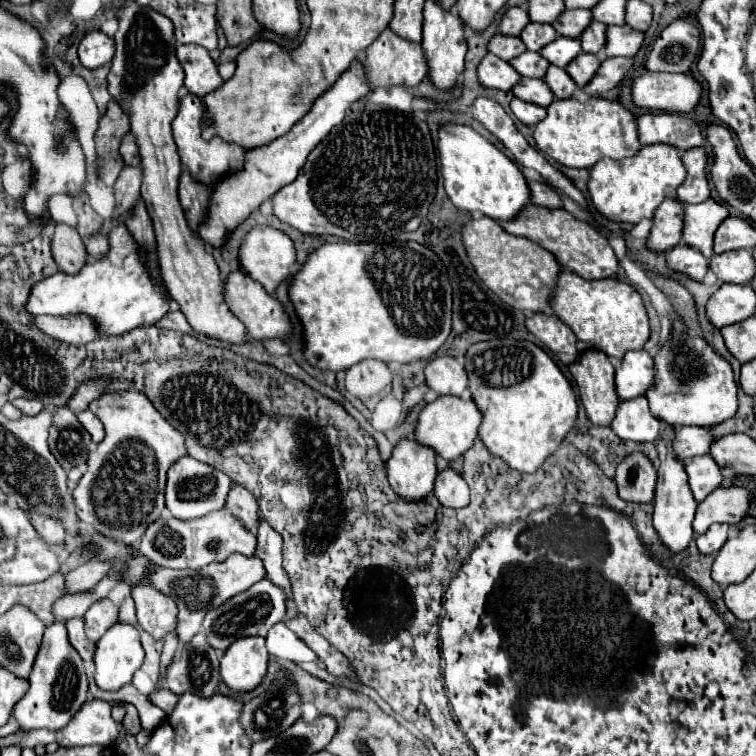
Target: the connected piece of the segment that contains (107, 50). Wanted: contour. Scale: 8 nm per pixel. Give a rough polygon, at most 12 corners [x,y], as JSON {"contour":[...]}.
{"contour":[[101,30],[87,32],[79,60],[89,70],[111,62],[115,42]]}

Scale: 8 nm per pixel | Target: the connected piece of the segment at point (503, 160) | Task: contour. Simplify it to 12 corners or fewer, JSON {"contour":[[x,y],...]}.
{"contour":[[441,124],[449,200],[511,220],[529,204],[521,170],[463,124]]}

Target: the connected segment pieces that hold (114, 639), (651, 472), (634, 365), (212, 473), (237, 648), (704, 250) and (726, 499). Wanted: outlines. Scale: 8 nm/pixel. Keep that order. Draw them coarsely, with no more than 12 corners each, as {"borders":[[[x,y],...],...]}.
{"borders":[[[117,622],[97,642],[93,678],[103,690],[131,682],[145,652]],[[631,454],[615,472],[621,500],[647,504],[657,472],[643,454]],[[627,352],[615,370],[619,398],[643,396],[653,380],[653,358]],[[191,456],[167,472],[165,506],[193,520],[221,510],[227,476]],[[263,638],[237,640],[221,658],[221,682],[235,694],[263,682]],[[711,198],[687,206],[683,244],[713,256],[727,208]],[[717,488],[699,506],[695,534],[737,524],[749,508],[745,488]]]}

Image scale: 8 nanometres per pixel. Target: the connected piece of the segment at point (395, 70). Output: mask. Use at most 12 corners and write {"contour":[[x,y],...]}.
{"contour":[[385,28],[365,50],[373,88],[415,86],[427,74],[421,44]]}

